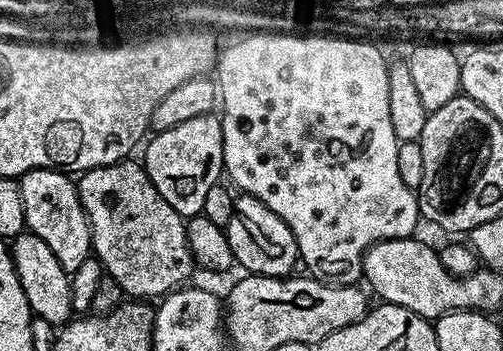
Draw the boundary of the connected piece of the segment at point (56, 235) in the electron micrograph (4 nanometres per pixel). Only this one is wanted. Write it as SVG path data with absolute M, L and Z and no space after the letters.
M32 169L19 178L19 184L26 230L39 235L39 239L43 239L43 243L47 243L47 247L51 247L55 259L59 259L59 267L63 267L68 274L73 273L75 267L81 266L83 259L87 259L91 255L93 247L93 228L89 225L85 214L85 208L77 190L77 181L68 172L59 169Z

